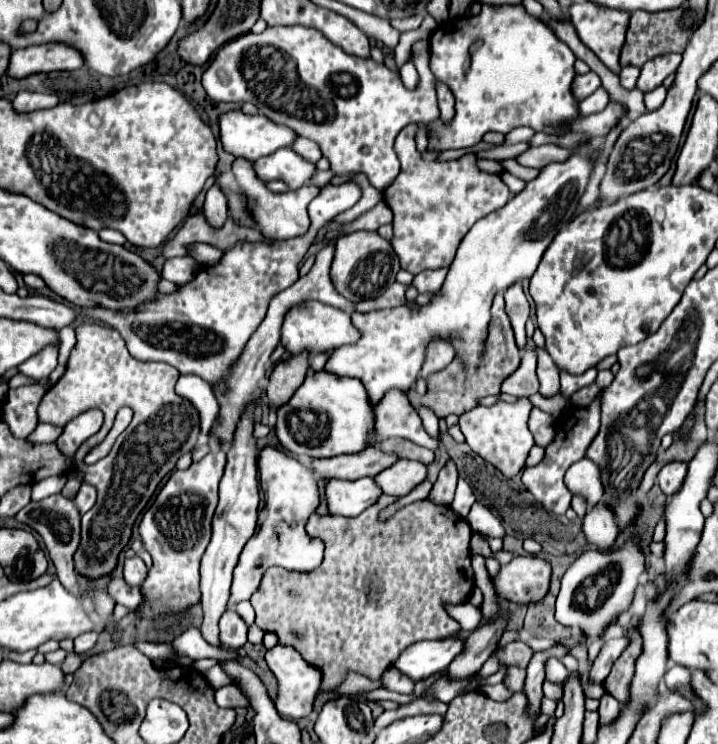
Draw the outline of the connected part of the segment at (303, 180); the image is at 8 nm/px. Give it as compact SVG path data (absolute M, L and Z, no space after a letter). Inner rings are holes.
M292 148L276 150L274 154L260 158L252 164L256 176L262 182L270 180L282 180L290 186L290 190L296 190L304 184L308 184L310 176L316 172L314 164L306 162L302 156L298 156Z

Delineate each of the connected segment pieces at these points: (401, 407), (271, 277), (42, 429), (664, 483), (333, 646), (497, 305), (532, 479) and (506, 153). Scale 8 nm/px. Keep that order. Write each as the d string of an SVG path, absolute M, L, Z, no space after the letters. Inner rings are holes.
M390 390L374 408L374 432L370 436L370 444L380 444L382 440L396 436L432 450L438 446L438 442L424 432L422 420L410 406L408 396L400 390Z
M326 184L308 204L310 226L302 238L236 242L230 250L224 250L216 264L202 266L192 282L172 294L158 294L154 302L144 302L138 310L82 308L82 316L118 330L136 360L166 362L180 370L180 374L196 374L208 384L216 384L228 374L226 370L238 360L248 338L260 326L270 298L298 280L300 260L314 244L318 230L358 200L360 188L356 184Z
M39 422L36 426L36 430L30 434L30 438L26 438L28 442L32 444L50 444L50 442L56 442L58 436L62 434L64 428L60 426L54 426L54 424L46 424L46 422Z
M670 462L660 470L658 486L666 498L670 498L670 494L674 494L674 490L678 490L678 486L682 486L682 482L686 478L686 470L688 470L686 462Z
M382 494L374 506L356 518L314 512L306 522L306 532L326 544L322 566L312 572L290 572L272 566L264 576L264 582L270 582L270 616L256 616L256 624L264 632L274 632L278 644L296 648L306 662L318 666L322 672L322 692L334 692L348 672L380 680L382 672L388 670L410 644L446 638L460 630L460 624L448 616L444 604L466 602L474 587L468 546L472 530L452 508L438 506L430 500L416 500L402 506L394 516L380 522L378 514L396 500L394 496ZM296 632L304 638L296 638Z
M498 294L494 298L492 304L492 320L490 320L490 332L488 332L488 340L486 340L486 358L482 360L482 366L478 368L478 372L464 376L462 366L454 360L446 370L434 374L428 382L428 392L424 398L411 398L410 402L416 410L419 408L430 408L438 418L446 418L450 414L462 416L466 410L472 410L474 406L478 406L478 402L486 396L492 394L500 394L500 386L502 382L516 372L516 368L520 366L520 350L514 342L514 332L510 326L510 320L504 312L504 296Z
M600 394L588 404L588 406L574 406L570 410L566 410L558 420L556 420L556 434L552 438L552 442L546 446L546 456L540 464L532 466L532 468L524 468L522 474L522 482L526 486L528 492L532 492L534 498L554 498L550 502L550 506L554 506L554 514L564 514L570 508L570 492L564 484L564 472L578 462L580 458L584 458L586 448L590 446L592 438L596 436L600 428Z
M520 142L520 144L510 144L510 146L496 146L496 148L490 148L482 154L478 154L480 158L492 158L492 160L502 160L502 158L516 158L518 154L522 154L524 150L528 150L528 144L526 142Z

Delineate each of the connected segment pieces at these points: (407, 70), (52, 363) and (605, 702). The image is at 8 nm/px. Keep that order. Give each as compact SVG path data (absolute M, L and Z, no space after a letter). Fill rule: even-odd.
M410 60L402 66L400 76L402 76L402 82L404 82L404 86L408 90L412 90L414 86L418 86L418 72L416 72L416 68L414 68L414 64Z
M46 346L46 350L40 350L38 354L34 354L34 358L28 358L26 362L22 362L22 366L18 366L18 370L26 376L32 378L48 378L50 372L56 368L58 364L58 346Z
M604 694L600 698L598 712L600 712L600 726L606 726L606 724L614 722L614 718L618 718L618 714L622 712L622 708L620 708L620 702L616 698L612 698L610 694Z

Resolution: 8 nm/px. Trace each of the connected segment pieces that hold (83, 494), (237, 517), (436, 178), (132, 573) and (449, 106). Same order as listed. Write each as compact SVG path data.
M82 482L80 490L78 490L78 494L76 494L76 506L78 506L80 514L88 512L88 510L94 506L94 502L96 502L96 490L94 490L94 486Z
M250 404L238 422L234 442L228 448L228 464L226 472L220 482L220 502L212 520L212 542L202 558L202 580L200 580L200 590L202 590L202 610L204 610L204 622L202 622L202 636L214 644L222 646L218 640L218 620L226 612L226 604L230 598L230 582L232 582L232 570L238 564L238 556L244 548L244 544L250 540L256 528L256 508L260 502L258 496L258 472L256 472L256 444L252 438L252 416L254 416L256 406Z
M414 124L398 134L394 152L402 166L398 178L384 190L384 202L394 214L392 248L398 254L402 268L410 274L450 266L456 248L474 222L502 208L510 200L508 186L496 178L496 174L480 172L474 154L448 162L424 162L416 150L414 134Z
M138 556L128 558L124 562L124 580L130 586L142 586L142 582L146 580L146 574L148 574L148 568L146 568L146 564Z
M436 82L436 94L438 94L438 108L440 108L440 118L444 122L450 122L450 118L454 116L454 96L450 92L450 88L442 82Z

